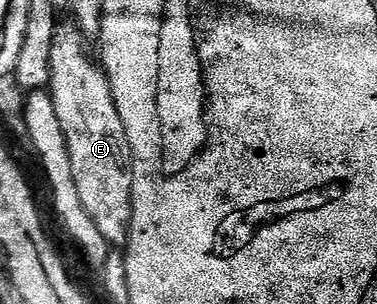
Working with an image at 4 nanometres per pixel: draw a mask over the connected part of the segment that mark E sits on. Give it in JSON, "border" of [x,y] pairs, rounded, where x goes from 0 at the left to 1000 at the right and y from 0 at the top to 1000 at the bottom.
{"border":[[[180,86],[154,99],[135,161],[135,309],[146,372],[183,480],[220,688],[231,688],[263,766],[273,766],[292,806],[332,806],[342,796],[342,734],[353,720],[358,484],[332,434],[326,385],[316,385],[289,250],[271,211],[225,171],[228,118],[202,86]]]}

